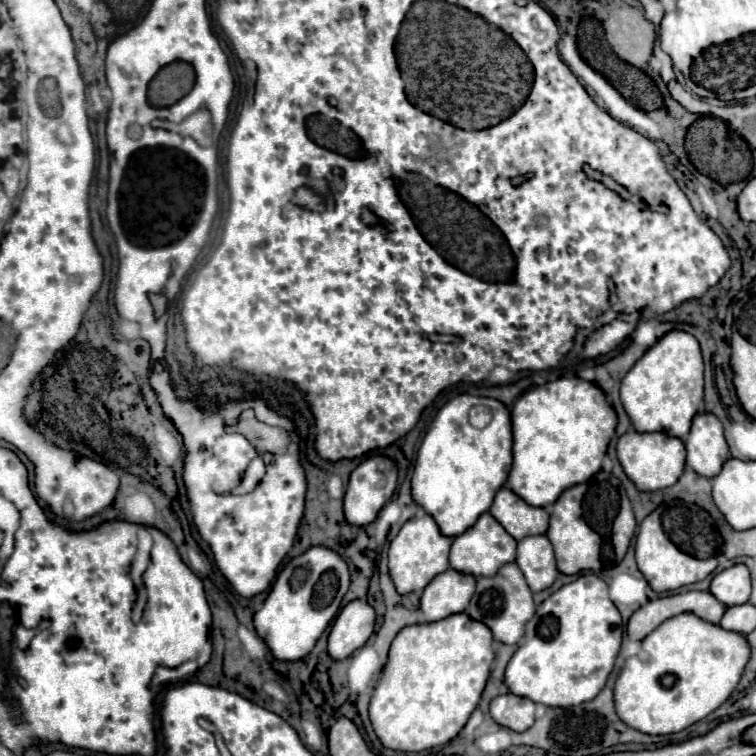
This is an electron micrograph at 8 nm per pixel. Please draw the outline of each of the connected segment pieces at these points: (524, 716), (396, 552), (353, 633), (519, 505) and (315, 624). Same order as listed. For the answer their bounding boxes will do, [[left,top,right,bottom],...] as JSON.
[[490,694,536,732],[388,514,452,594],[328,600,376,660],[490,488,548,540],[254,546,350,660]]

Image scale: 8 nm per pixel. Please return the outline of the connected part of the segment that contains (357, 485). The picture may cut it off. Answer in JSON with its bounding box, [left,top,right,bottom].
[344,454,398,526]

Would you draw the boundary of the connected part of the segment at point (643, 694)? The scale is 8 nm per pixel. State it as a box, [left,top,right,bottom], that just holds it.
[616,612,748,735]

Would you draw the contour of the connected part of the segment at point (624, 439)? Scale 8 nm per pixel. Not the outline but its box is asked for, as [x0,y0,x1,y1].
[618,430,684,492]

